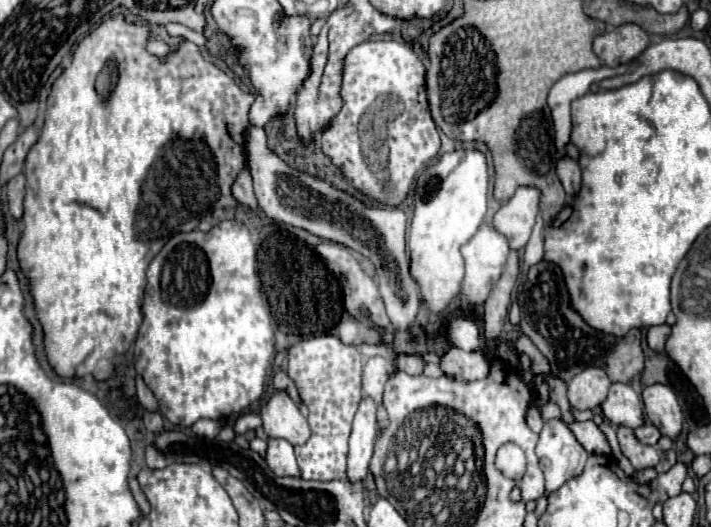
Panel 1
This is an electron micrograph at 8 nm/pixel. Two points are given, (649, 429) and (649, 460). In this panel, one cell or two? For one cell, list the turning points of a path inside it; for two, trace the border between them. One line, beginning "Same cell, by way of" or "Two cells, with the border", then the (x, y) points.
Two cells, with the border (634, 431), (635, 436), (637, 436), (637, 438), (641, 441), (641, 444), (648, 444), (649, 446), (656, 447)

